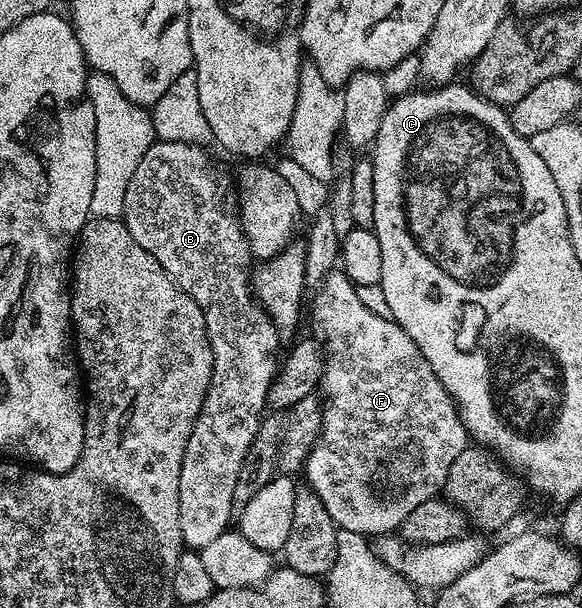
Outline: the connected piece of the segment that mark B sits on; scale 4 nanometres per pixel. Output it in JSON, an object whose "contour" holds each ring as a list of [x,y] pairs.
{"contour":[[[155,140],[145,151],[133,179],[129,179],[129,191],[125,191],[125,207],[121,218],[127,230],[133,235],[165,272],[181,286],[189,296],[203,309],[203,318],[207,328],[207,338],[213,351],[213,375],[211,386],[205,395],[205,403],[195,420],[193,431],[187,440],[185,455],[181,463],[179,480],[179,522],[184,546],[188,550],[198,551],[205,543],[213,543],[217,535],[228,532],[232,524],[231,508],[237,490],[237,475],[249,443],[260,436],[259,420],[263,409],[268,408],[267,388],[277,376],[281,361],[279,340],[281,334],[271,321],[271,317],[255,299],[251,287],[253,258],[243,235],[243,222],[227,206],[227,188],[232,188],[233,181],[219,170],[219,165],[207,154],[202,145],[189,143],[169,143]]]}

